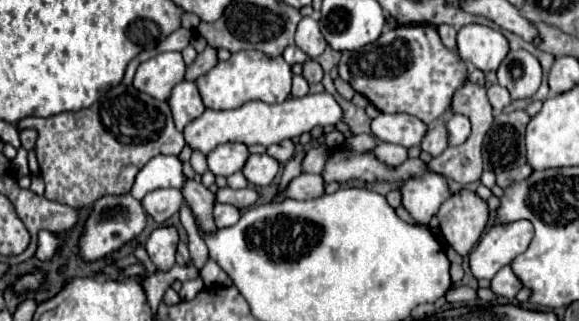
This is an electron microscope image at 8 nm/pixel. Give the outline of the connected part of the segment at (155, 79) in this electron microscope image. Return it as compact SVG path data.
M157 53L137 67L133 87L159 101L167 101L177 83L185 79L187 65L181 53Z

